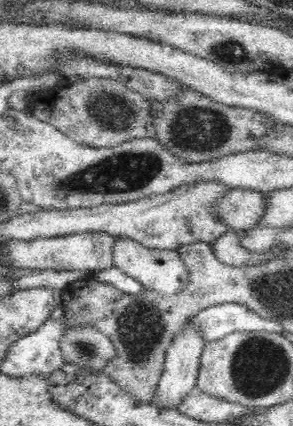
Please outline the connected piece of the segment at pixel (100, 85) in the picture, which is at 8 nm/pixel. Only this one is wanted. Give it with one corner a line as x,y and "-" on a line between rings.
59,74
55,89
36,93
31,99
35,118
51,123
63,135
77,144
95,148
116,147
135,139
156,138
148,99
113,79
81,80
71,84

